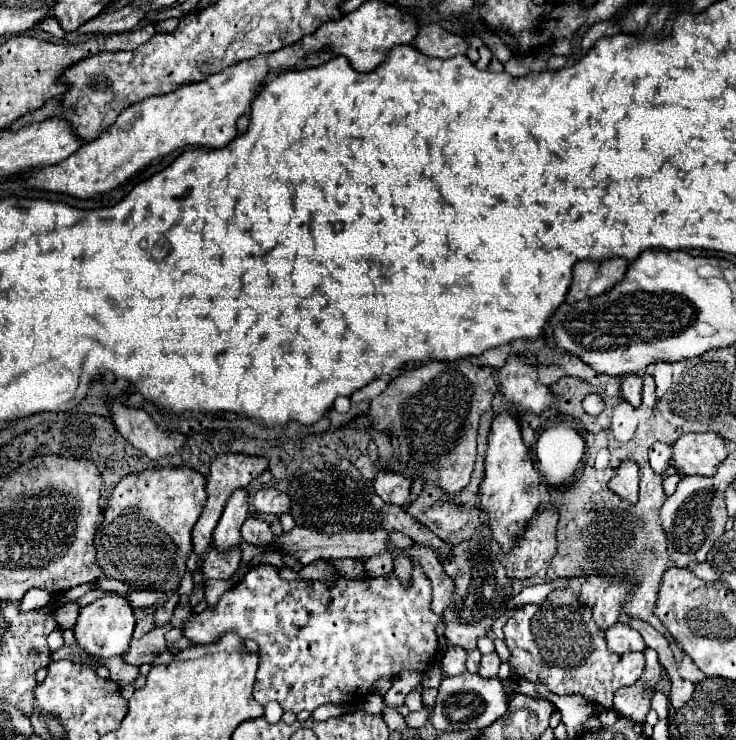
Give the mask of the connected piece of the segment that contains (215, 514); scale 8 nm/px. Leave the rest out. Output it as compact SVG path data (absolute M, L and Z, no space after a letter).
M222 453L214 459L214 463L210 467L210 475L206 477L206 495L208 495L208 499L206 499L206 505L202 509L200 519L196 521L196 525L192 529L192 545L194 545L194 553L198 557L204 555L204 551L208 549L208 545L212 541L212 531L216 529L218 519L224 511L226 497L230 497L234 489L250 485L250 481L254 477L258 477L260 473L264 473L266 469L268 469L268 459L266 457L252 457L252 455L242 455L242 453Z

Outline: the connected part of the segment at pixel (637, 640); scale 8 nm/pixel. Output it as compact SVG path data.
M618 621L614 627L610 627L606 631L606 641L608 641L610 651L616 651L616 653L644 651L646 649L642 635L624 621Z

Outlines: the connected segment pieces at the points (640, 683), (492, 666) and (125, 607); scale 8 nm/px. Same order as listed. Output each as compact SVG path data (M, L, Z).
M646 649L644 655L646 655L646 667L642 677L634 685L618 689L614 695L614 711L634 723L642 723L646 719L646 713L650 711L650 697L662 673L658 655L652 649Z
M498 653L482 655L480 667L478 667L478 675L482 675L482 677L496 677L496 675L498 675L498 667L500 667L500 657L498 657Z
M106 593L100 599L80 609L78 621L74 625L74 635L76 635L76 641L88 651L88 655L116 657L128 651L134 625L136 625L136 619L134 619L134 611L128 599L124 599L120 593Z

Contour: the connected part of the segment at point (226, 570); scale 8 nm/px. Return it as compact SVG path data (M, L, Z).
M234 547L224 553L220 553L216 549L208 549L208 553L204 555L204 561L202 561L202 575L206 579L224 579L226 581L240 567L240 559L242 559L240 547Z

